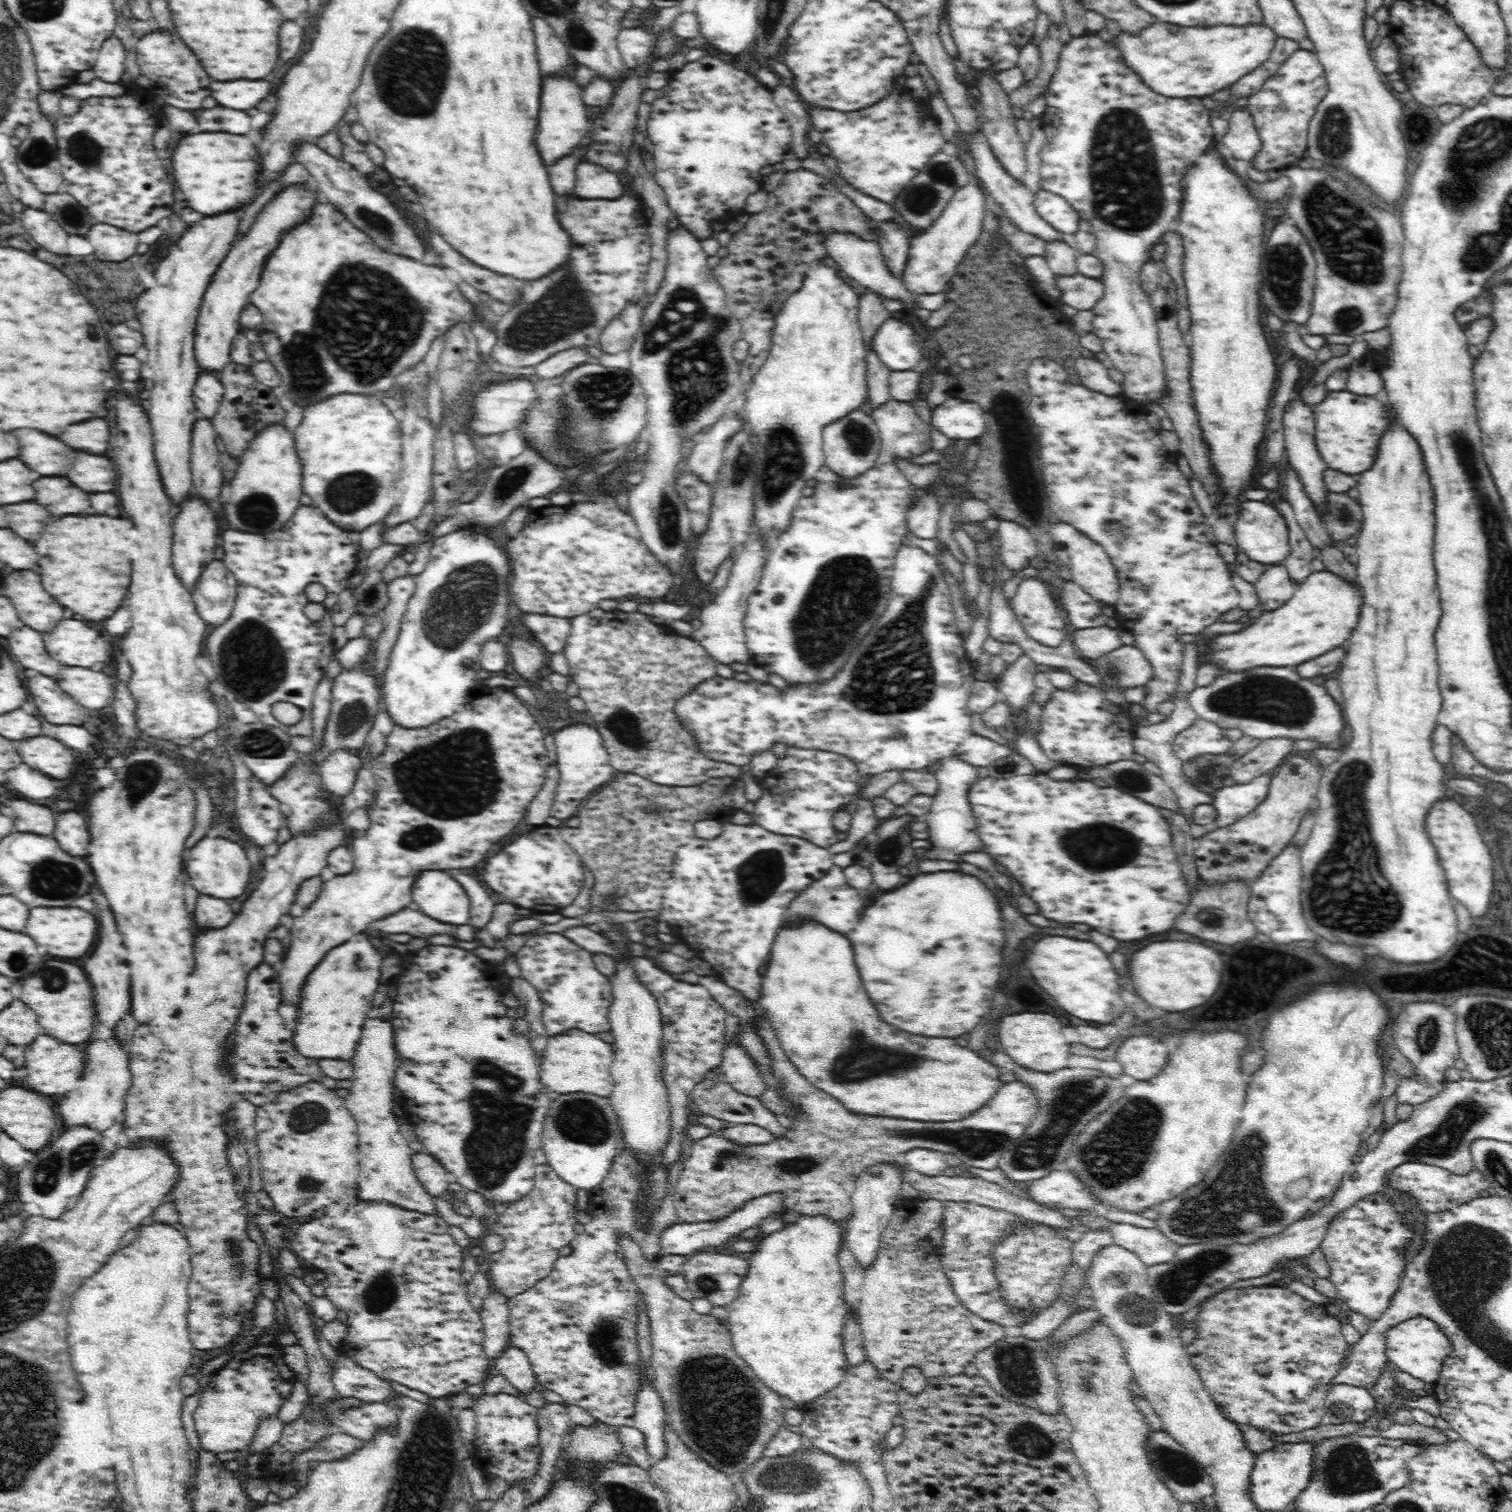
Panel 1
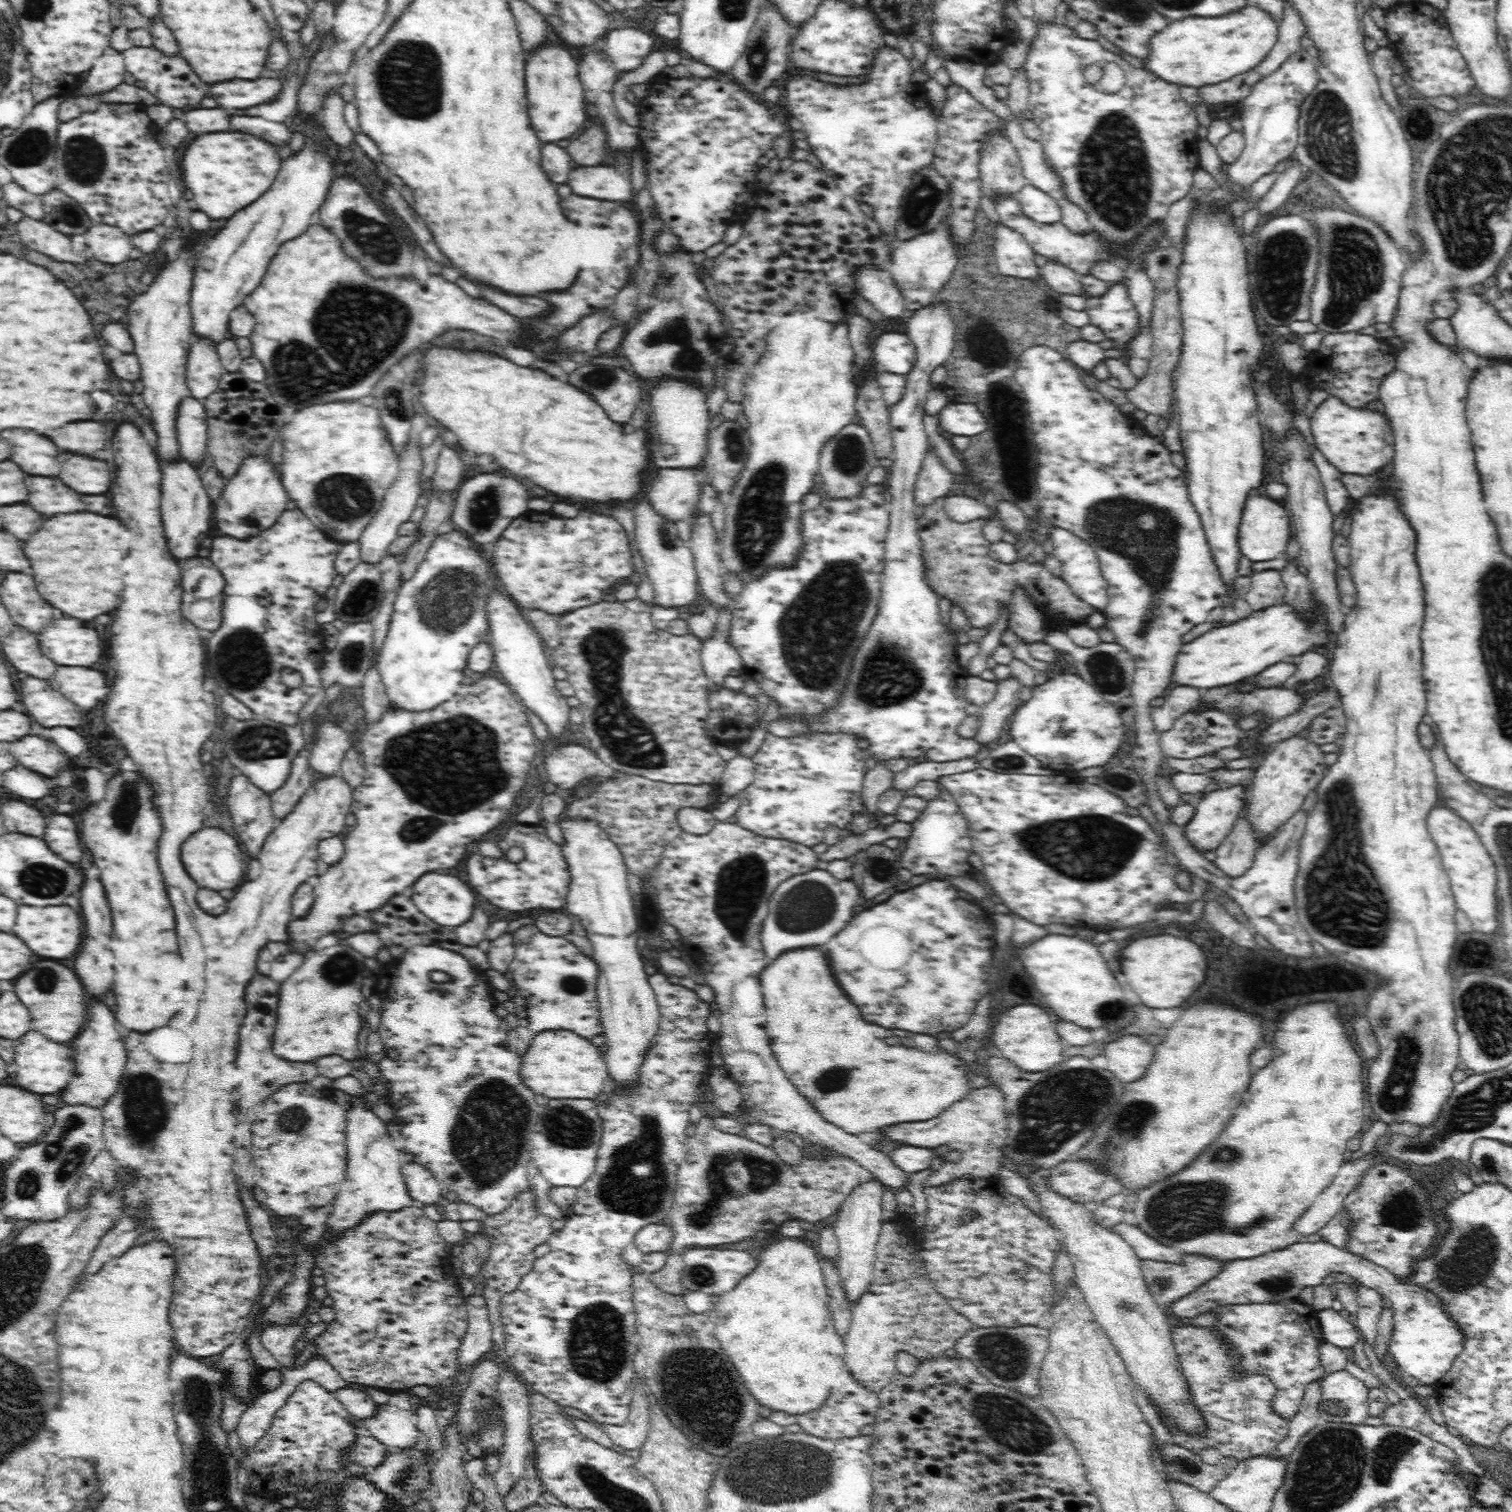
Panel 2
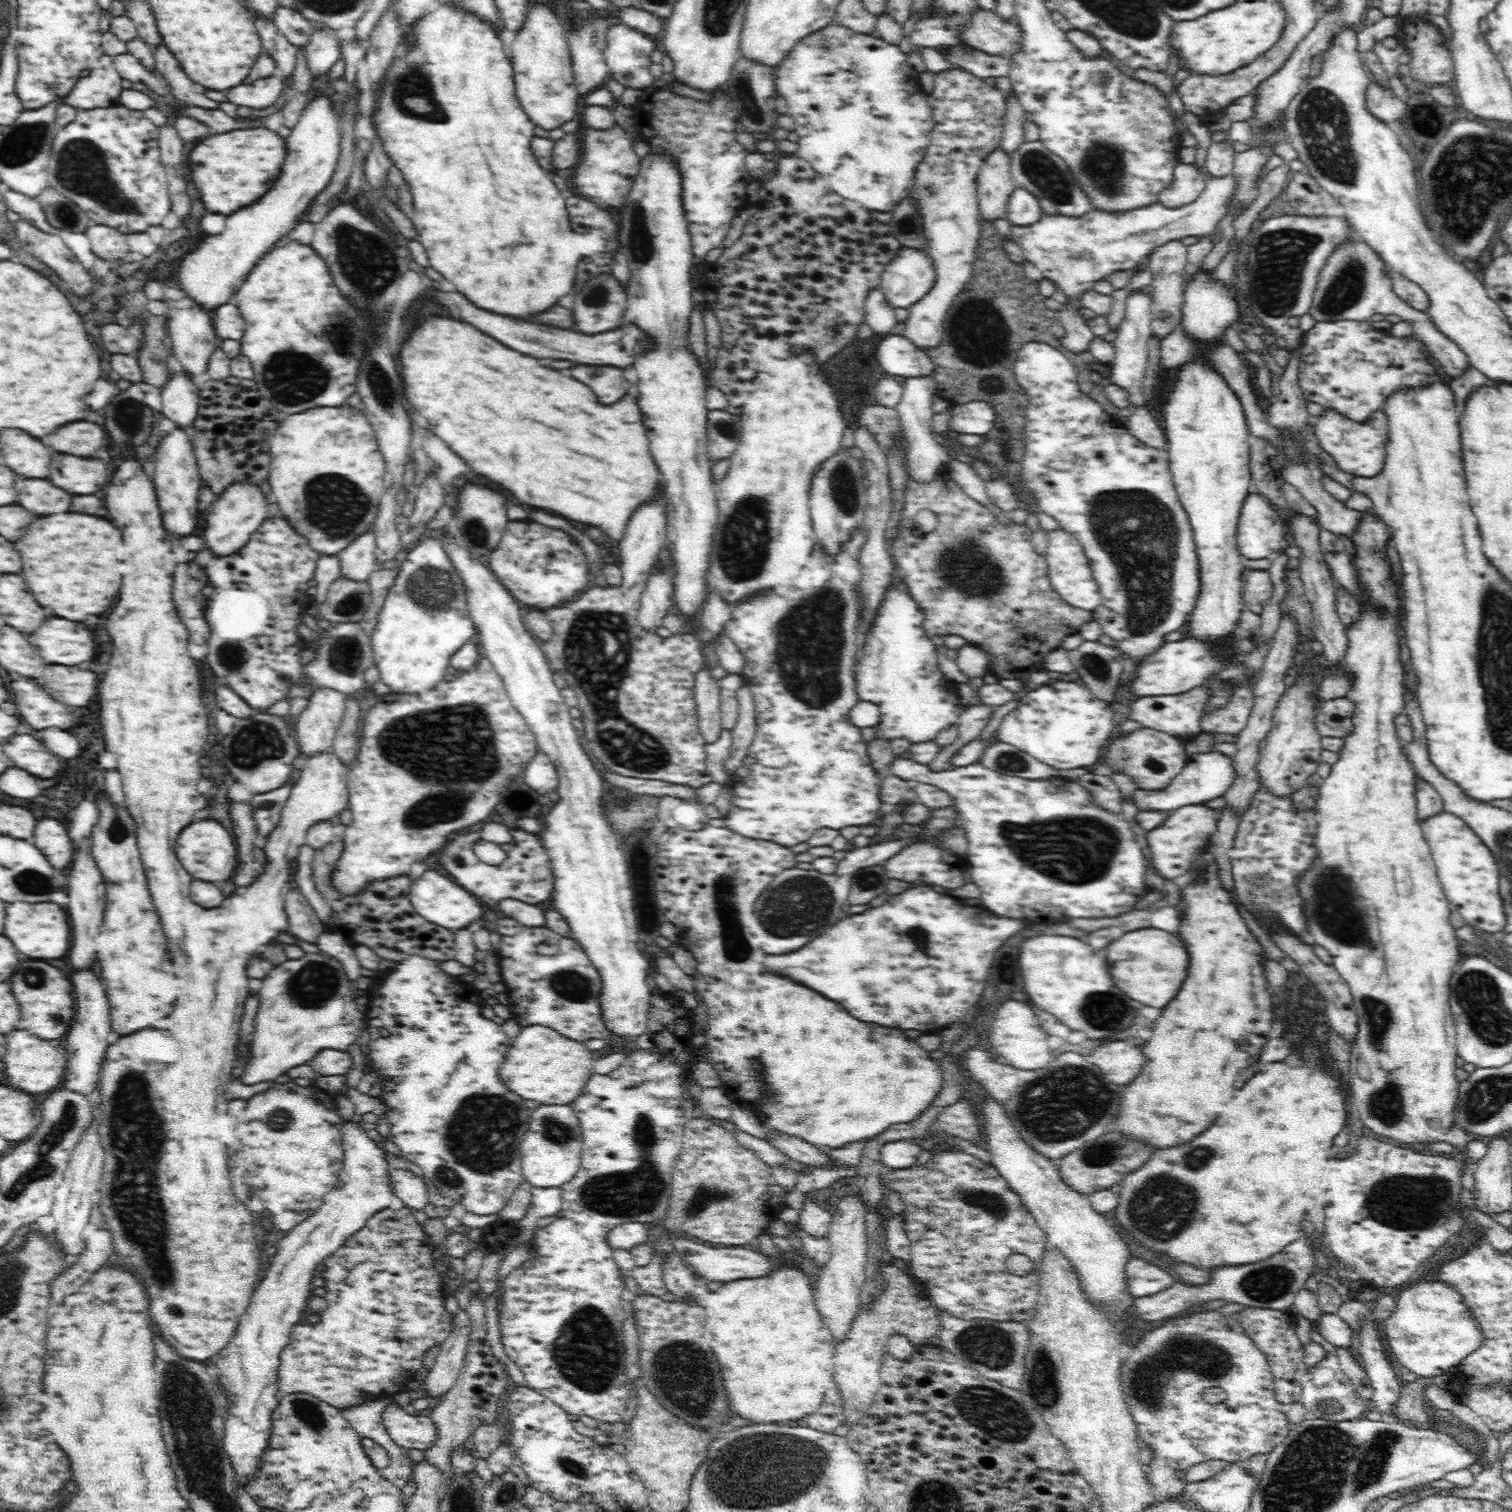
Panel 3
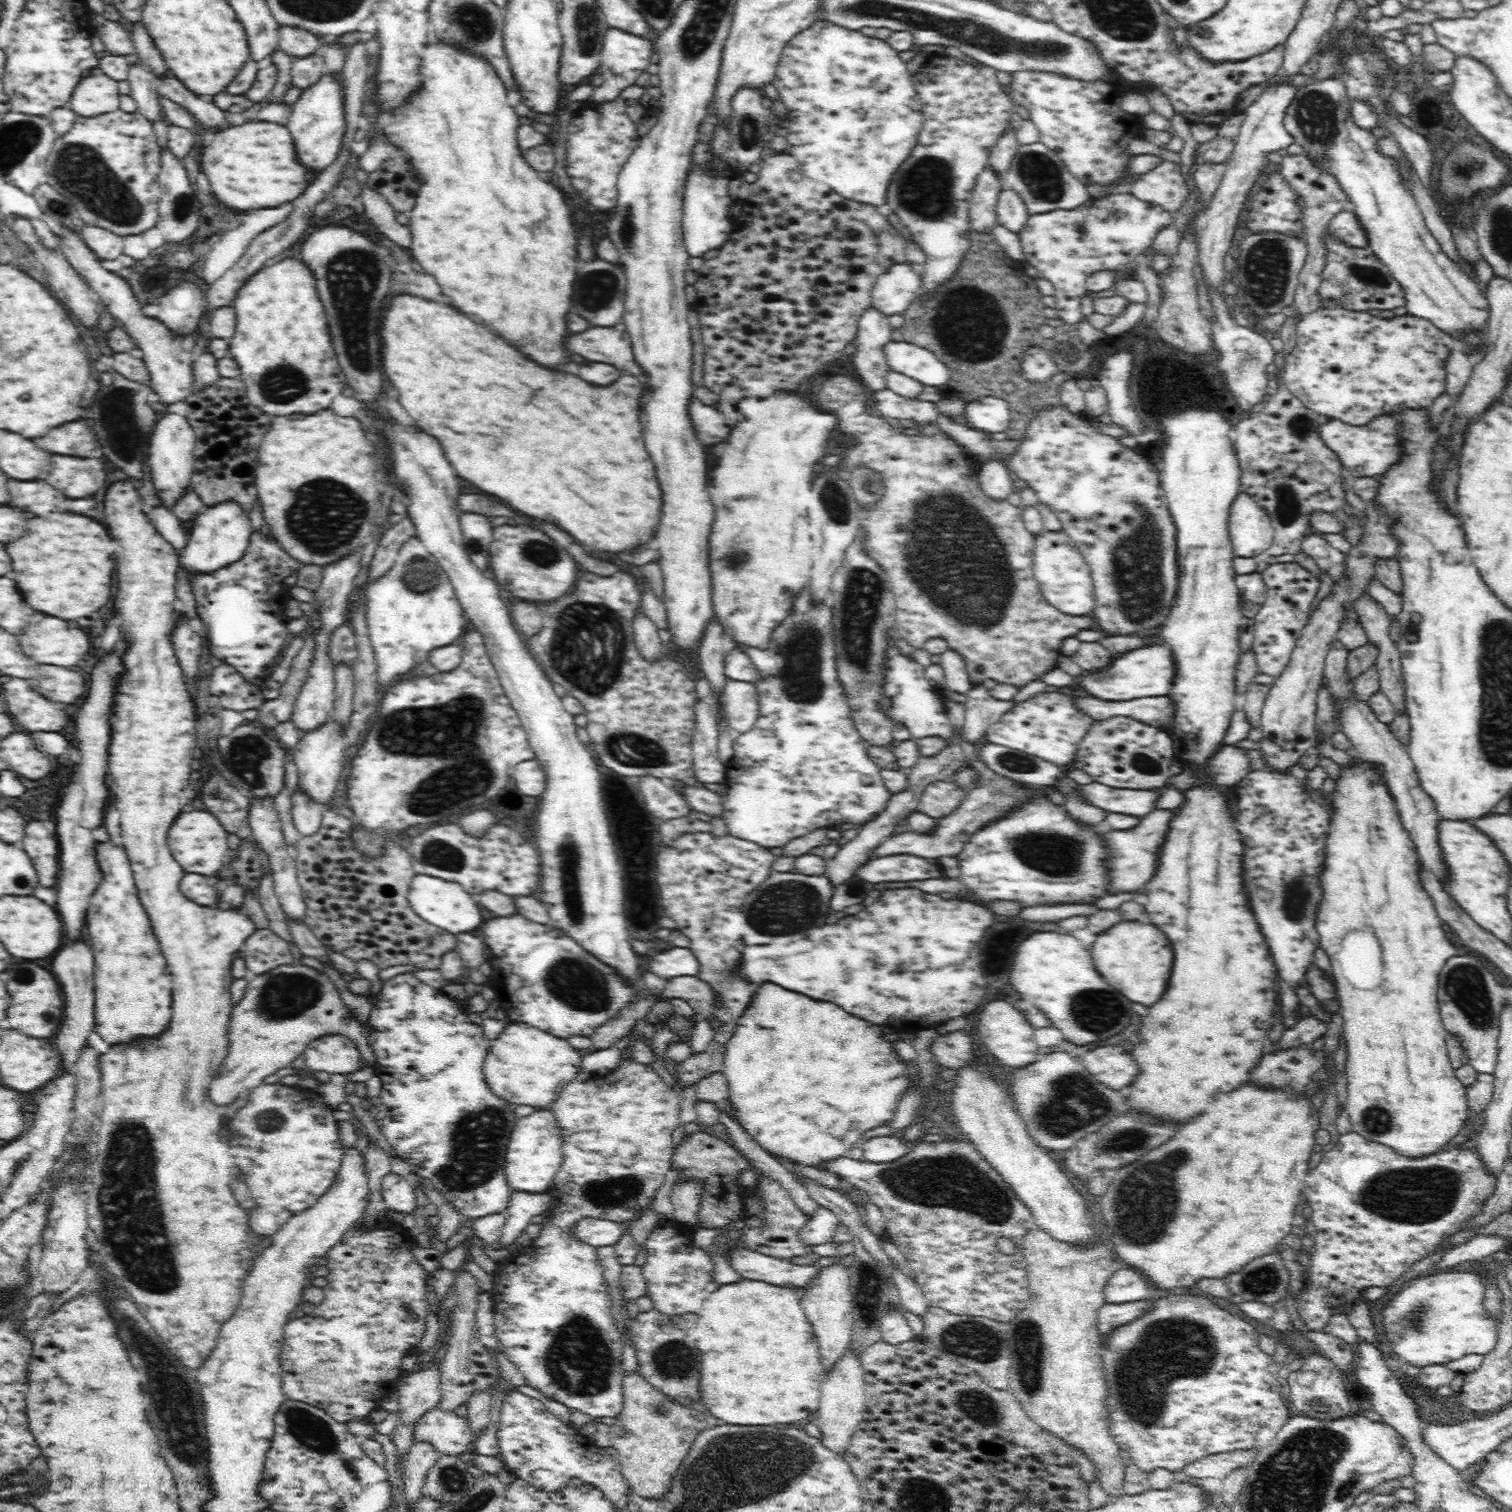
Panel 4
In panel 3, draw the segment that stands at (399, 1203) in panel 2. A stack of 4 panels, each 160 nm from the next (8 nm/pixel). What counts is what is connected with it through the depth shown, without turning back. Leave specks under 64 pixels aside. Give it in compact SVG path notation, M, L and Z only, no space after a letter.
M359 1122L342 1124L342 1146L344 1146L344 1166L338 1176L336 1188L324 1196L324 1206L305 1221L298 1223L288 1234L277 1242L278 1252L272 1258L264 1280L255 1288L254 1302L239 1318L232 1342L226 1350L220 1350L222 1358L213 1358L211 1369L218 1370L219 1382L229 1394L229 1408L225 1412L223 1449L232 1459L236 1480L246 1484L254 1477L261 1464L262 1454L269 1444L272 1428L272 1412L278 1406L276 1400L276 1380L280 1353L290 1342L294 1324L303 1322L302 1312L312 1296L316 1285L313 1280L316 1266L336 1252L345 1242L377 1212L390 1208L394 1202L394 1191L389 1179L387 1152L382 1144L368 1137Z

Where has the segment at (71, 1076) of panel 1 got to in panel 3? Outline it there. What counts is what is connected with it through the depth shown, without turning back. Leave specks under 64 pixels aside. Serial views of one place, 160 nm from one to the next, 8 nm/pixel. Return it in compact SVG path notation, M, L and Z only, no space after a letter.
M14 1030L6 1036L8 1050L4 1054L6 1084L30 1094L50 1092L62 1084L62 1068L66 1068L67 1052L62 1046L52 1046L50 1040L42 1040L26 1030Z

